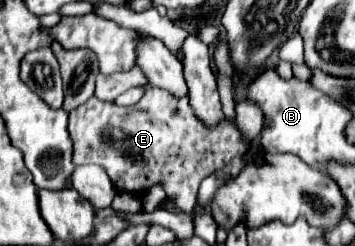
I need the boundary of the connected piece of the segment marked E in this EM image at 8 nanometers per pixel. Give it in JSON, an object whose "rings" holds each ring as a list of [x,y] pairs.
{"rings":[[[155,87],[147,89],[145,95],[131,107],[117,107],[115,103],[97,101],[91,97],[69,113],[67,129],[73,141],[75,167],[97,163],[107,171],[113,187],[119,193],[129,193],[139,199],[143,199],[155,185],[161,185],[167,199],[175,201],[175,205],[185,213],[191,213],[195,209],[199,183],[211,173],[223,169],[233,157],[241,157],[247,151],[247,145],[241,143],[241,135],[235,123],[229,123],[225,119],[217,127],[209,129],[195,119],[193,109],[189,107],[189,101],[185,97],[171,97],[171,93],[167,93],[165,89]]]}

